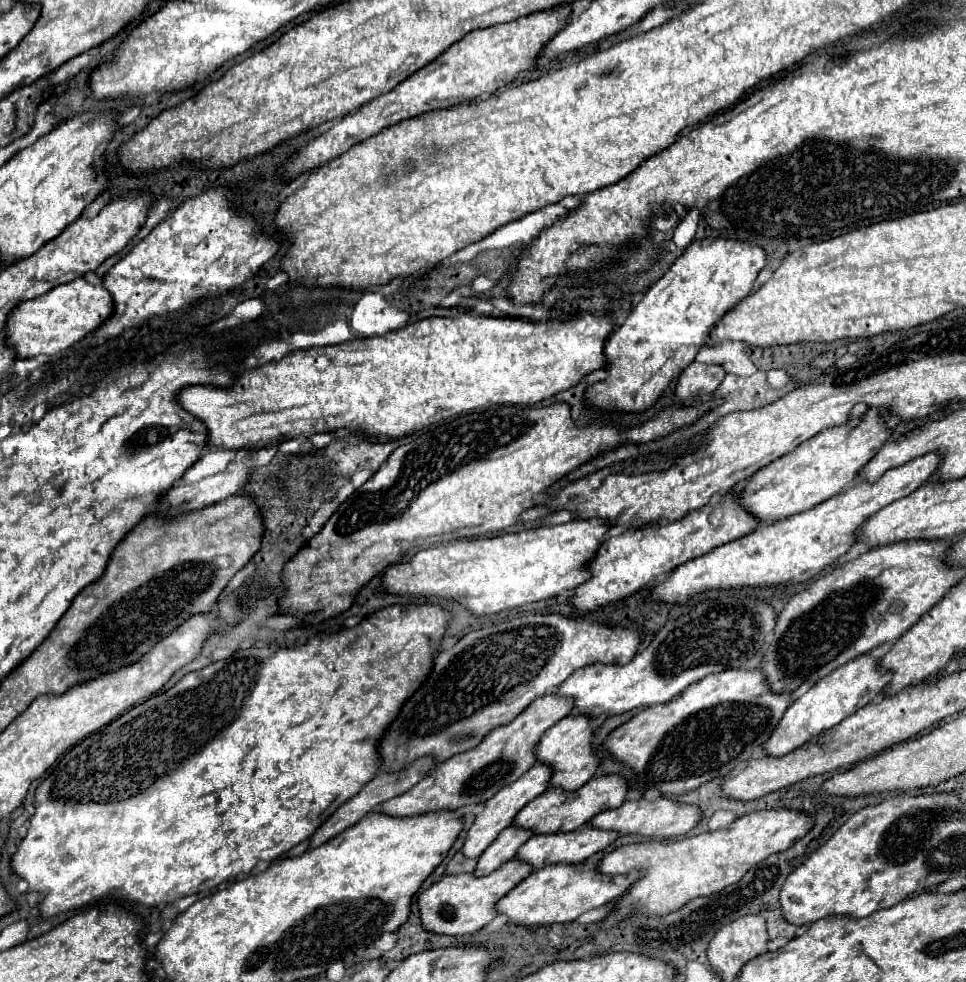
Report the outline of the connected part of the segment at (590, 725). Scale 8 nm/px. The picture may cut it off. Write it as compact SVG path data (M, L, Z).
M570 714L544 732L544 736L538 744L538 750L536 750L536 758L554 768L550 786L558 786L564 790L578 790L582 784L586 784L596 774L596 770L600 766L600 758L592 748L596 728L598 726L588 716Z

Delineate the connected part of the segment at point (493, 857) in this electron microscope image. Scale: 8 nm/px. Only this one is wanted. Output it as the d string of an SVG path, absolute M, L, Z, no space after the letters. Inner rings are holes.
M508 826L506 830L500 832L500 836L494 840L492 846L488 846L484 850L484 854L478 858L478 866L474 870L476 876L486 876L490 872L494 872L496 868L500 868L504 862L508 862L510 858L516 856L518 848L532 836L534 832L526 830L526 828L518 828L518 826Z

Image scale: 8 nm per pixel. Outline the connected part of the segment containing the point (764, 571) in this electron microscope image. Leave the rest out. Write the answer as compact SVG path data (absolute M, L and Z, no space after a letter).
M928 452L926 456L920 456L920 458L912 460L912 462L906 462L902 466L898 466L898 468L892 468L892 470L884 472L876 482L854 482L852 488L846 488L838 496L820 502L820 506L814 506L810 510L804 510L800 514L794 514L794 516L788 516L788 518L782 518L782 520L776 520L776 522L770 522L770 524L762 524L752 534L742 536L738 540L732 540L732 542L728 542L728 544L724 544L720 548L714 548L706 556L694 558L694 560L678 566L672 572L670 578L660 582L652 590L652 600L686 602L694 594L698 594L702 590L710 590L710 588L776 586L776 584L784 584L784 582L790 582L790 584L806 582L806 580L814 578L816 574L820 574L826 566L834 564L842 554L846 554L856 544L856 532L860 530L864 520L868 520L876 510L882 510L884 506L892 504L894 500L904 498L904 496L912 494L916 488L920 488L938 470L940 462L942 462L942 454L940 452Z

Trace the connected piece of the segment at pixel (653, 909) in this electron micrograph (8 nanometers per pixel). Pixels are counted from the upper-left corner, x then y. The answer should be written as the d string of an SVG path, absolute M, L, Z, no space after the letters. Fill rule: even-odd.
M758 810L738 818L730 828L702 832L682 840L650 840L620 846L606 854L598 868L608 876L628 874L634 868L642 870L644 876L632 884L626 896L622 896L622 902L634 906L634 912L642 912L642 916L662 916L680 910L688 900L716 894L726 886L736 884L752 866L770 854L784 852L804 838L812 826L814 820L798 810Z

